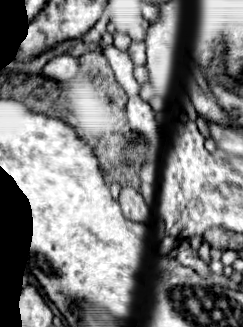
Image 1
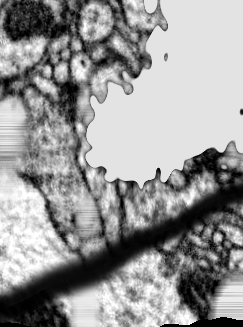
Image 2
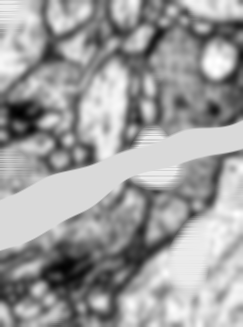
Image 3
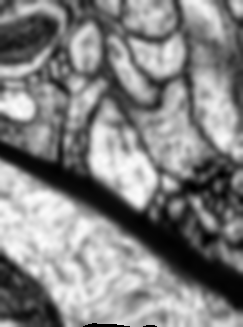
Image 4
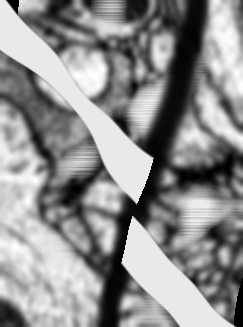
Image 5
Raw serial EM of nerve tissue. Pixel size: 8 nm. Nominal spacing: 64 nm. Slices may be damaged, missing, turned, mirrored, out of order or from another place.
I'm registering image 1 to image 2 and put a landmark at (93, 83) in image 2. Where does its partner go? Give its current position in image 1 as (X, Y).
(150, 51)

